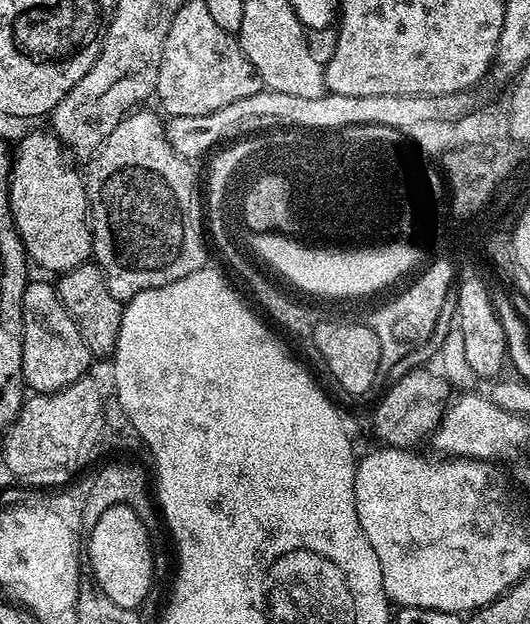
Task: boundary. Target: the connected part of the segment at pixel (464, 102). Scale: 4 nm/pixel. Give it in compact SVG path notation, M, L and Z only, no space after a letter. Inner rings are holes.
M263 88L252 96L244 96L244 100L234 100L216 112L208 112L208 116L170 118L164 126L164 137L181 158L198 160L201 154L209 155L219 144L225 143L222 134L226 134L226 130L234 130L234 126L238 126L242 118L250 118L250 114L278 114L278 118L286 118L292 127L300 129L342 132L349 126L388 125L404 132L412 124L427 120L459 121L475 111L476 103L472 95L470 90L457 90L455 94L416 96L340 96L329 92L320 96L292 96L289 92Z

